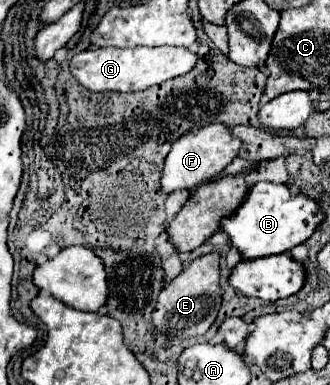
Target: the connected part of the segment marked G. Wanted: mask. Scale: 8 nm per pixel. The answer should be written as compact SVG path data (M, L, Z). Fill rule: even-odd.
M159 46L159 48L87 48L71 60L71 74L93 92L137 92L161 84L169 78L191 72L197 62L197 54L181 46Z

